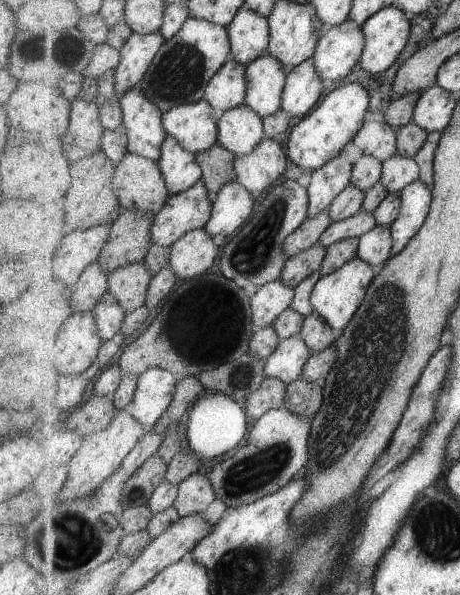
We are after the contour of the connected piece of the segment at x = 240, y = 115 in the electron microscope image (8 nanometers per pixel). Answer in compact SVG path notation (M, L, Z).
M247 104L228 110L217 120L220 128L218 143L235 156L248 155L267 138L264 117Z

